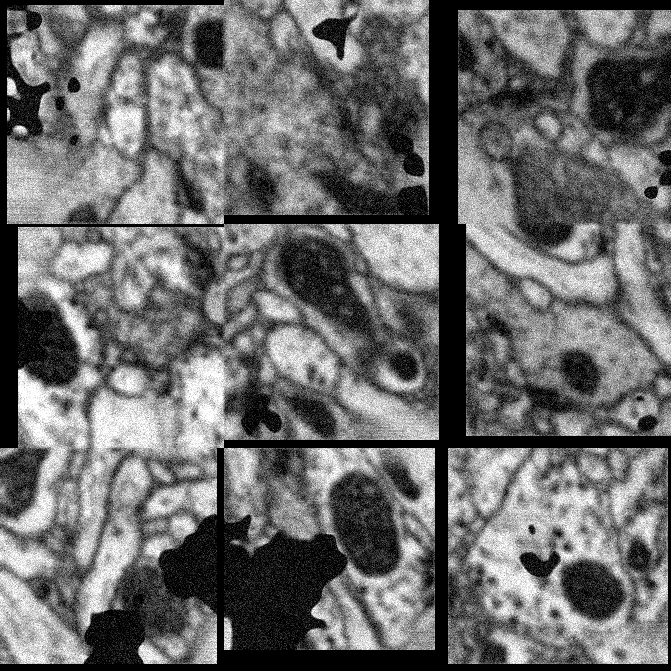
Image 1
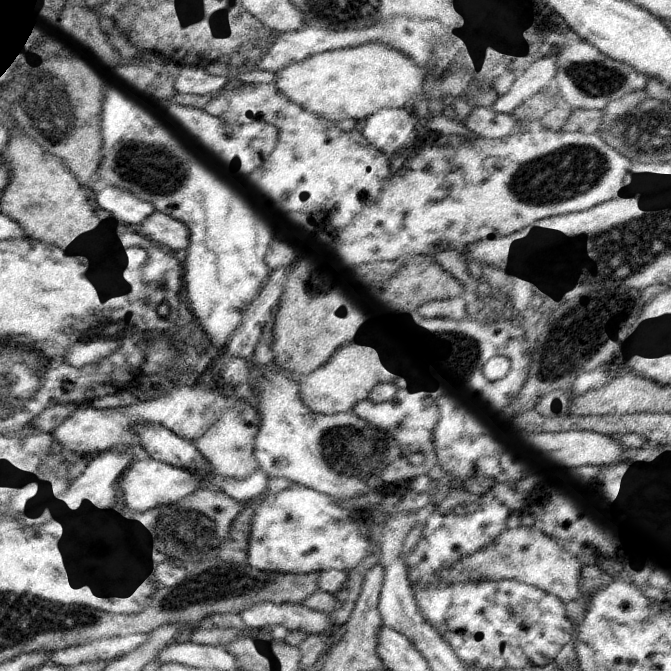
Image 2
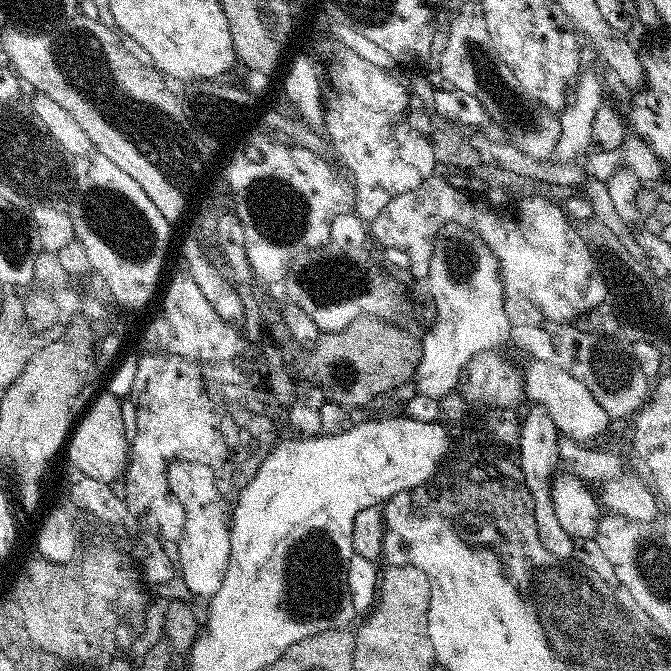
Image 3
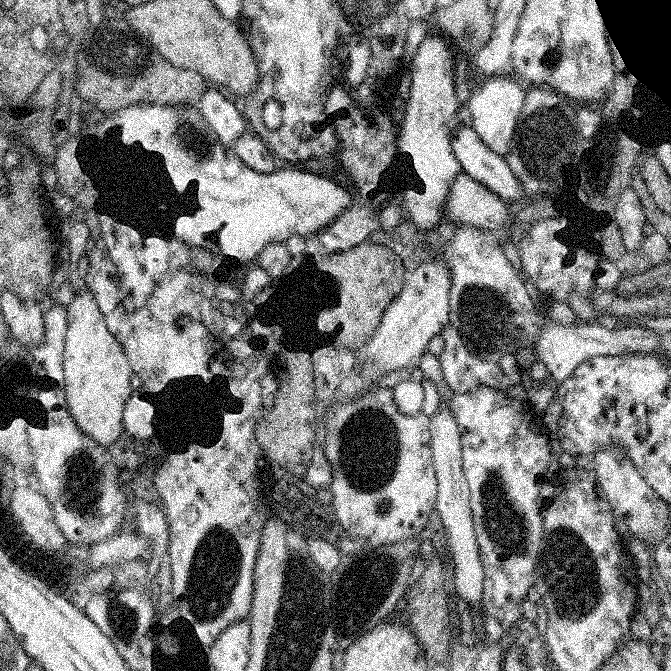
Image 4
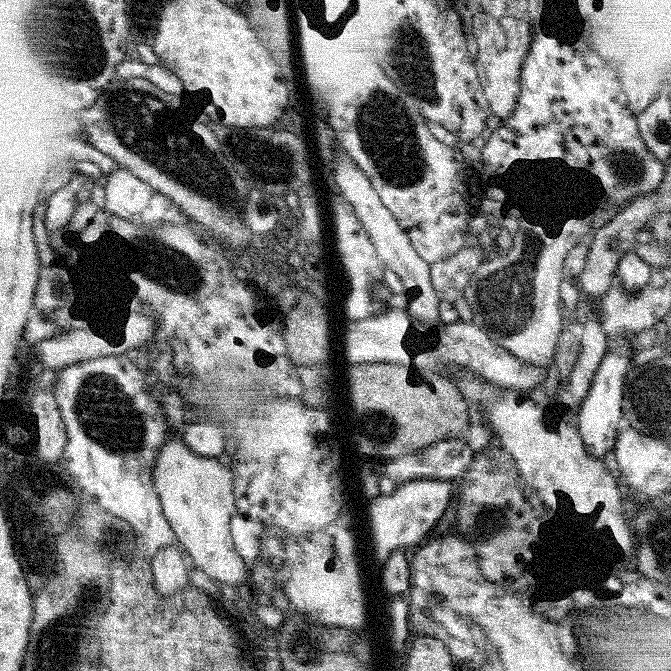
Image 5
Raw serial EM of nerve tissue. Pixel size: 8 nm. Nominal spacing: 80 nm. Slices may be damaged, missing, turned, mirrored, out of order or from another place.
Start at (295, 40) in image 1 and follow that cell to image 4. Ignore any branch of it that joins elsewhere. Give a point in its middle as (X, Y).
(25, 318)

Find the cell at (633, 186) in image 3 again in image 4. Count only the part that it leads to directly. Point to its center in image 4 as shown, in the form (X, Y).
(629, 214)

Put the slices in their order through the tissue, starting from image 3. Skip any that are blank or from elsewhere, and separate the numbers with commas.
3, 2, 4, 5, 1

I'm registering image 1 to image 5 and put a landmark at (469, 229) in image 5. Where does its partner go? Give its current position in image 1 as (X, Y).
(425, 620)

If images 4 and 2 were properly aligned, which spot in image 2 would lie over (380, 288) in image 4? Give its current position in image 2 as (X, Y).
(317, 343)

